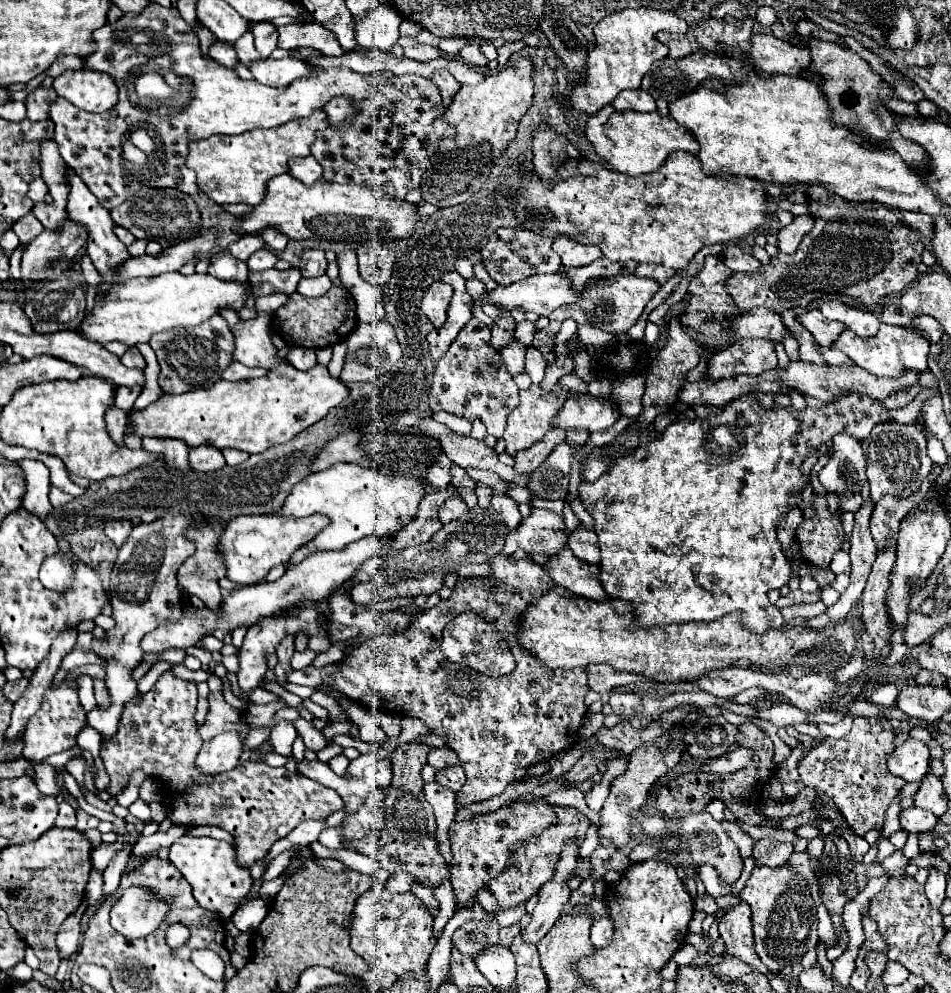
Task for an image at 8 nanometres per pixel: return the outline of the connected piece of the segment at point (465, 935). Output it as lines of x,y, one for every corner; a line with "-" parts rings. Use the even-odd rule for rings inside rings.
467,921
453,933
453,947
463,955
473,957
481,953
481,949
503,945
511,947
513,939
521,933
519,925
501,927
497,921

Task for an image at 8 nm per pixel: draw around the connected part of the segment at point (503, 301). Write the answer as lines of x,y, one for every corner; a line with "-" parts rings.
561,273
551,275
533,275
525,281
513,285
497,285
493,291
487,291
487,303
505,307
509,311
523,309
533,311
541,317
549,317
557,307
575,303
581,293
573,291
571,281

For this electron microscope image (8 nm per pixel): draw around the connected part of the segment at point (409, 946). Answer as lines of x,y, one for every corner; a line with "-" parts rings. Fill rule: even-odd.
375,885
357,899
351,915
349,935
353,951
357,951
371,967
391,971
401,977
407,971
425,971
427,959
437,943
431,925
433,917
417,897
411,893
389,893

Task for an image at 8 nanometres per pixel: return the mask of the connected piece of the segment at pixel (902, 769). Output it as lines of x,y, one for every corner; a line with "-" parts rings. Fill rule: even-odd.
907,739
895,753
889,755
889,771
905,781
921,781
923,775
929,771
929,745
917,739

